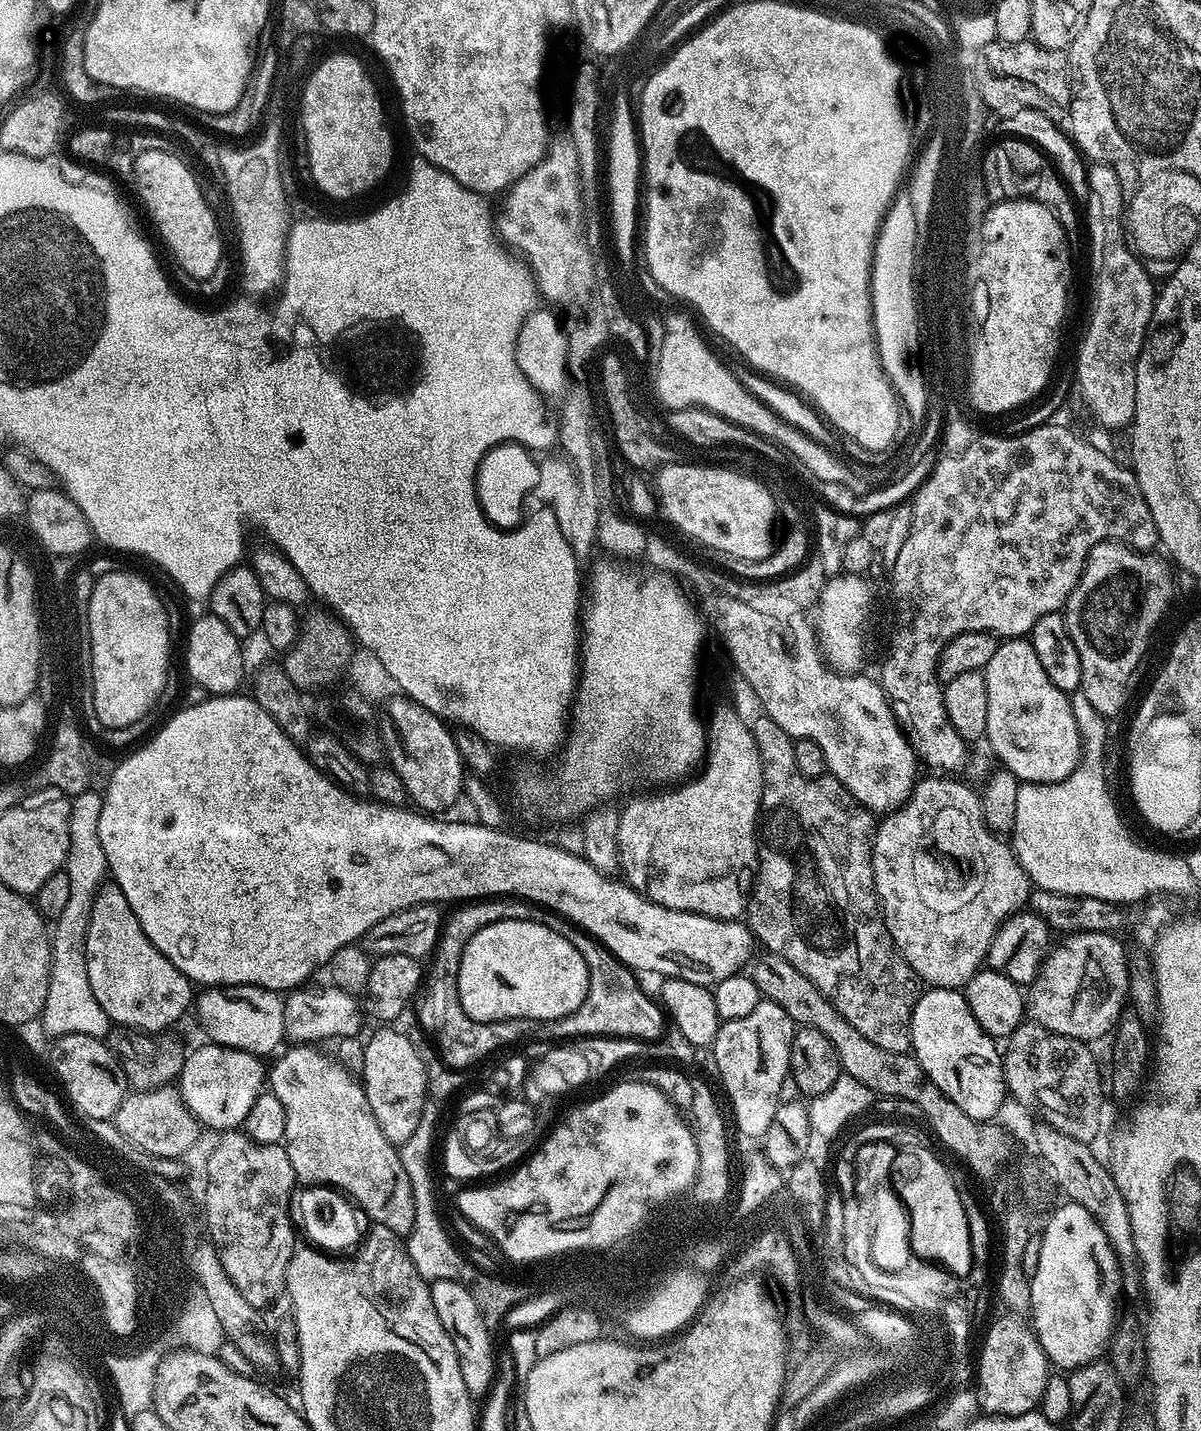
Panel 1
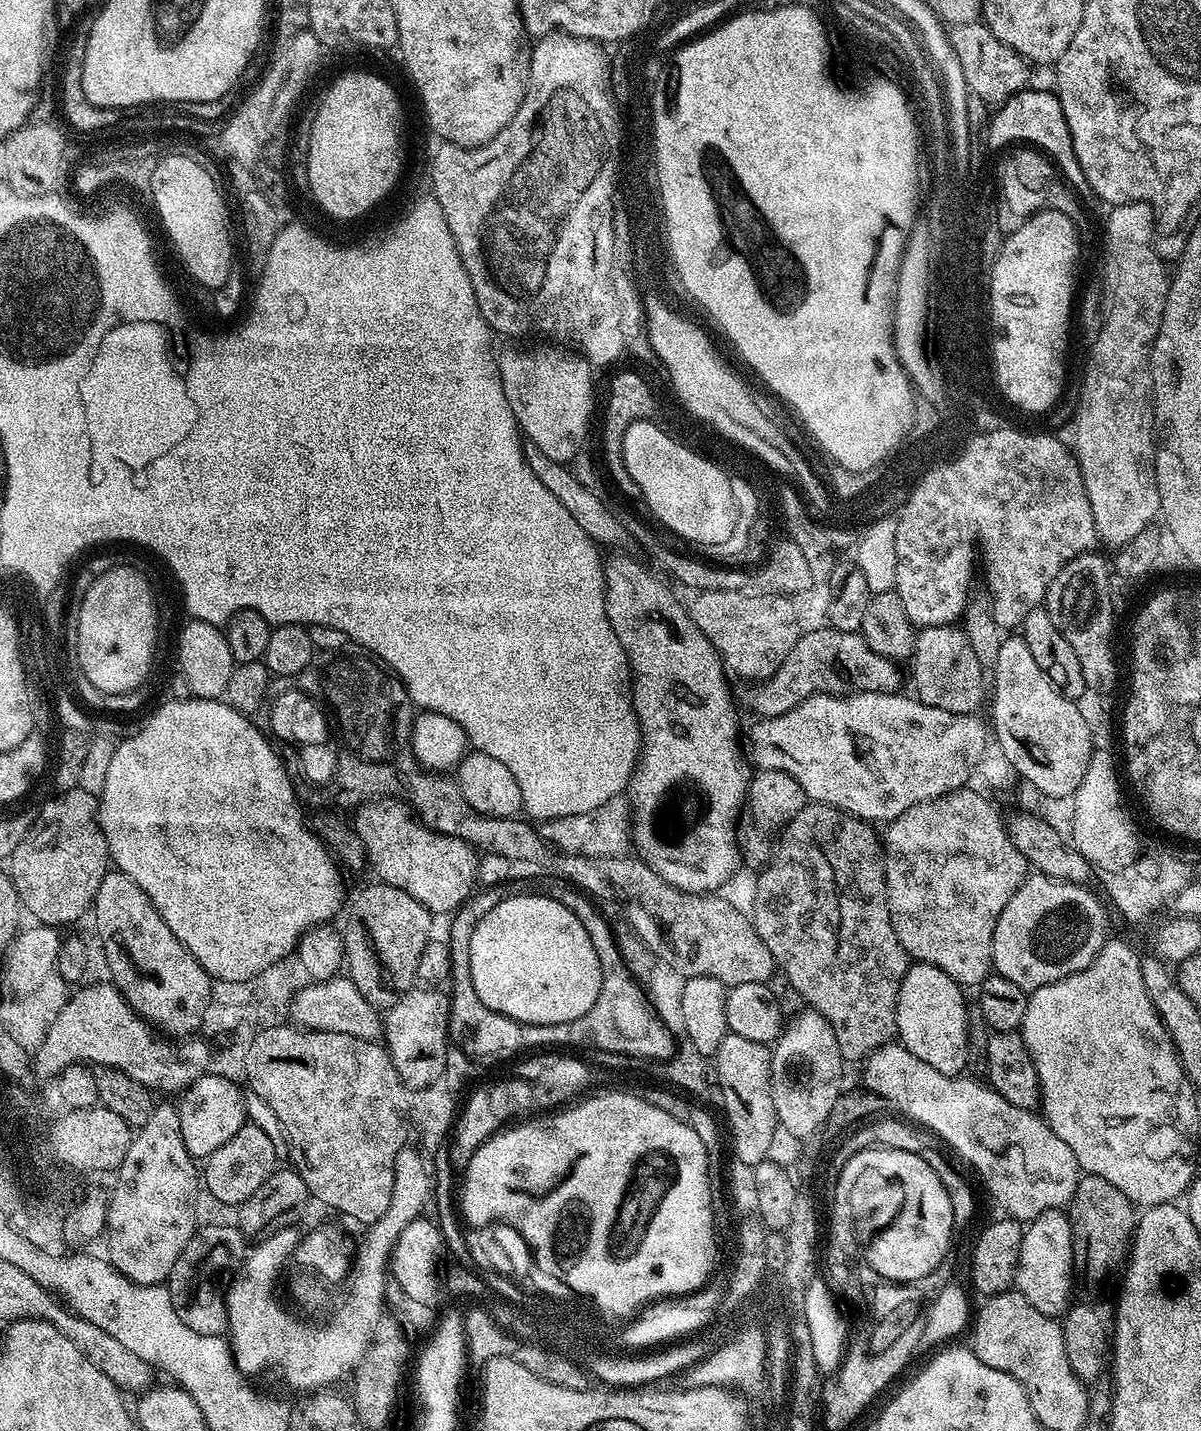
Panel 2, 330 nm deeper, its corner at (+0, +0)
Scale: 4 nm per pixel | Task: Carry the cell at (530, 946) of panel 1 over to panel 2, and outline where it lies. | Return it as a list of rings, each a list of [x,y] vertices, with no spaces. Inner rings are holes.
[[[550,894],[498,900],[470,937],[470,976],[486,1006],[526,1024],[574,1022],[602,990],[602,970],[586,926]]]

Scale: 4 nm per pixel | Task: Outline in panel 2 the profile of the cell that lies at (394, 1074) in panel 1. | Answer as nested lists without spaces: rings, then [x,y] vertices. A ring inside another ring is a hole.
[[[413,986],[401,995],[394,1007],[387,1009],[382,1016],[382,1044],[387,1048],[394,1070],[402,1078],[409,1090],[423,1090],[435,1082],[446,1066],[450,1051],[448,1034],[449,997],[436,986]]]

